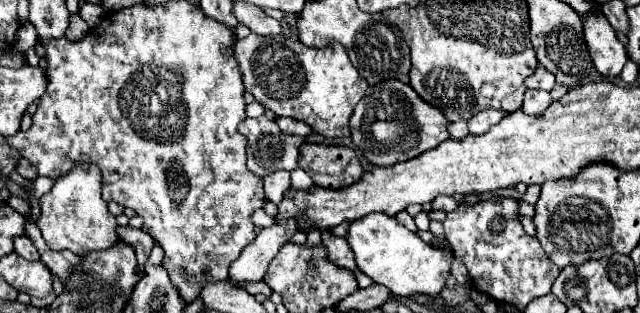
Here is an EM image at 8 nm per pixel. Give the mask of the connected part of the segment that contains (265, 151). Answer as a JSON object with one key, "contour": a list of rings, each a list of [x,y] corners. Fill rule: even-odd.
{"contour":[[[265,114],[259,118],[245,118],[239,124],[239,132],[247,138],[247,168],[253,174],[263,178],[277,170],[295,170],[299,166],[299,146],[305,144],[305,138],[283,134],[273,118]]]}

